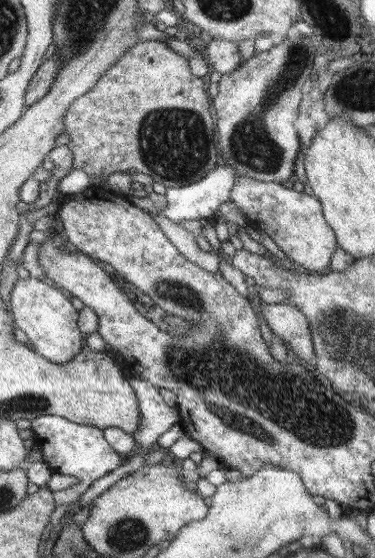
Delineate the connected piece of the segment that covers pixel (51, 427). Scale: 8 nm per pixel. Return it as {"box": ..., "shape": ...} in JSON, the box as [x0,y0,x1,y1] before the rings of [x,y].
{"box":[30,415,121,506],"shape":[[[55,415],[39,416],[31,420],[30,424],[34,437],[41,440],[42,460],[49,468],[52,468],[52,472],[79,478],[77,485],[52,492],[56,506],[65,506],[65,504],[77,502],[79,496],[89,488],[92,482],[101,476],[105,476],[105,474],[109,474],[111,470],[115,470],[121,462],[119,454],[107,444],[101,429],[75,424]]]}

